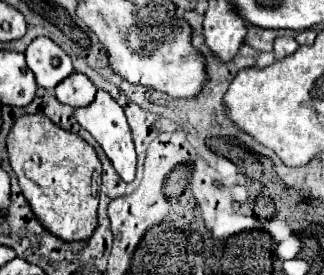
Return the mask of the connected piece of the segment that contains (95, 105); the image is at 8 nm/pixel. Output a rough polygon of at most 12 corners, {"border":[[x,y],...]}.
{"border":[[98,90],[74,118],[96,138],[124,182],[136,152],[124,110]]}

